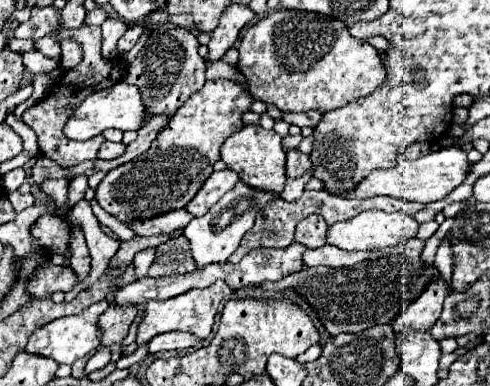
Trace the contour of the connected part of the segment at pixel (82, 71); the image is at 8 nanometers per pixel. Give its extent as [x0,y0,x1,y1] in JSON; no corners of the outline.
[22,25,126,169]

